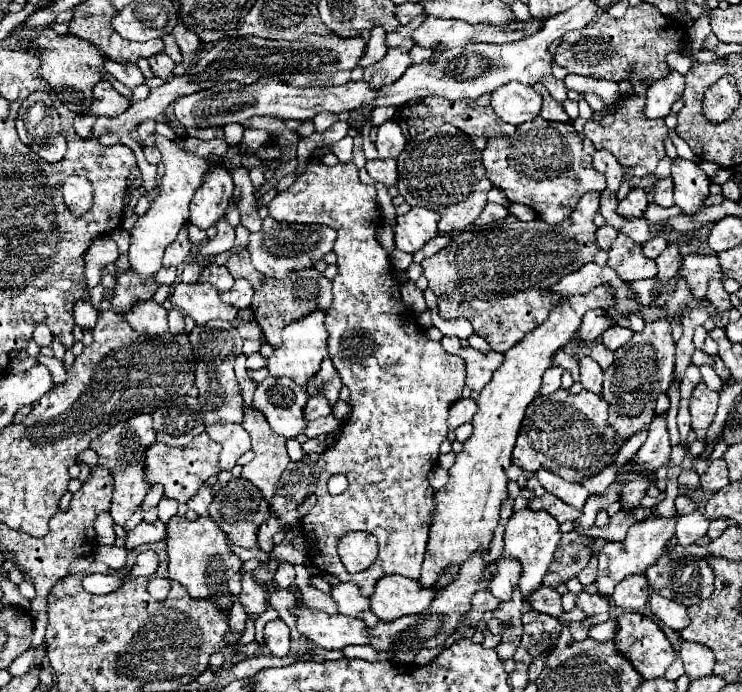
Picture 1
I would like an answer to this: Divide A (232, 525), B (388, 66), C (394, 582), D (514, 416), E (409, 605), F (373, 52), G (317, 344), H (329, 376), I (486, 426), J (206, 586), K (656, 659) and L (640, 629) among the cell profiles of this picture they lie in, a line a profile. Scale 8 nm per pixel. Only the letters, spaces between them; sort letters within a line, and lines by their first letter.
A
B
C E
D I
F
G
H
J
K L

